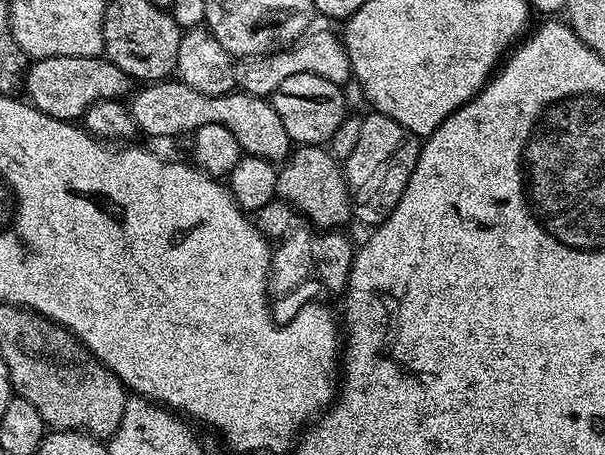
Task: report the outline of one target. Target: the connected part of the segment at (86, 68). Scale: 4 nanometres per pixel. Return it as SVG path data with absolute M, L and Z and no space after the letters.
M58 55L33 60L24 75L23 92L30 104L59 121L75 122L83 118L87 109L100 100L120 101L133 92L133 78L126 75L113 61L99 57Z

